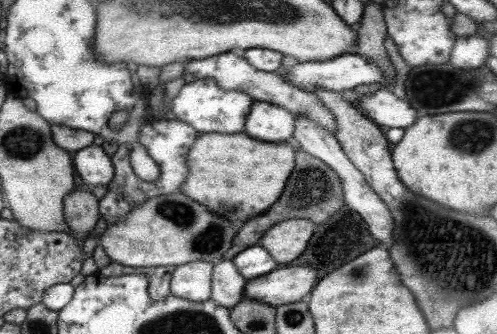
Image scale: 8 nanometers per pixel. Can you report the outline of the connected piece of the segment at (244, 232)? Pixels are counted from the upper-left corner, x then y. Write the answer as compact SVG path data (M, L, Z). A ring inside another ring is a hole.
M295 150L294 152L294 167L290 177L287 179L286 186L284 186L284 192L280 194L280 198L266 210L266 214L256 216L256 222L248 220L246 224L242 224L242 228L238 230L238 234L232 240L230 248L224 252L220 260L231 260L235 254L242 252L245 248L258 244L263 233L270 226L275 226L282 222L282 220L304 218L304 220L312 220L314 224L320 224L332 212L340 210L340 207L344 204L344 198L339 179L336 177L335 172L330 170L320 160L306 154L306 152L302 152L301 150ZM308 168L310 168L310 174L308 174ZM308 176L310 176L310 182L308 182Z

